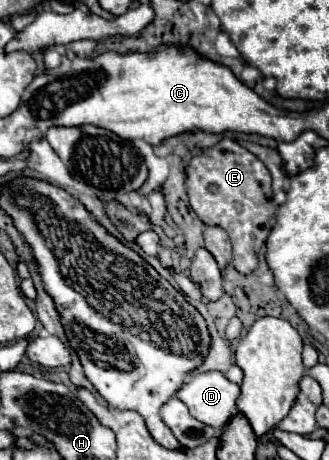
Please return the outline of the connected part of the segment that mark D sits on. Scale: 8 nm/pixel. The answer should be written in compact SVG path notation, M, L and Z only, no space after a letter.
M204 372L184 384L176 396L188 406L196 420L212 426L220 434L238 414L238 394L240 386L230 382L222 372Z

